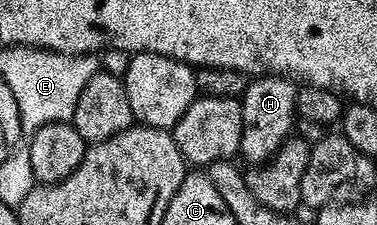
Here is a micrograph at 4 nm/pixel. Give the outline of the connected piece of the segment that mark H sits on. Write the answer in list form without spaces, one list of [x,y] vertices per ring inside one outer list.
[[[261,75],[252,78],[241,96],[243,105],[243,136],[239,155],[247,158],[251,165],[262,165],[273,158],[277,149],[292,134],[296,126],[297,87],[290,79],[281,75]]]

